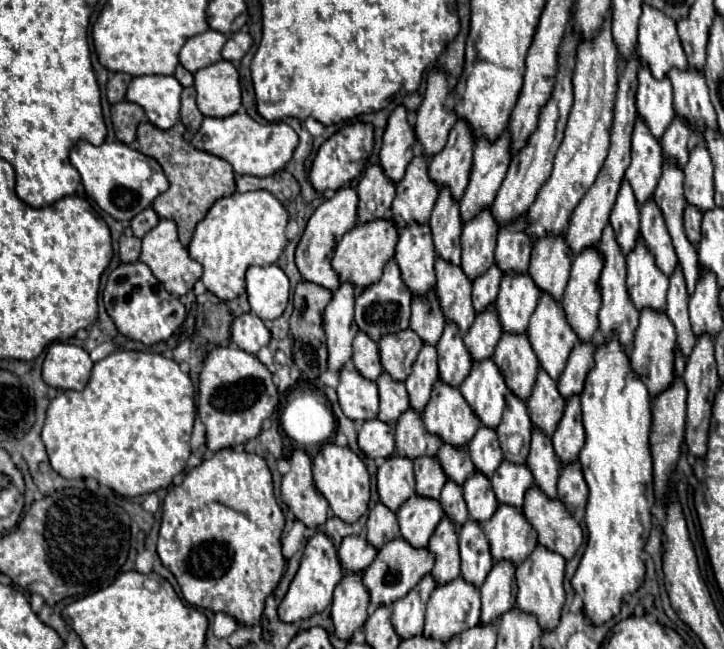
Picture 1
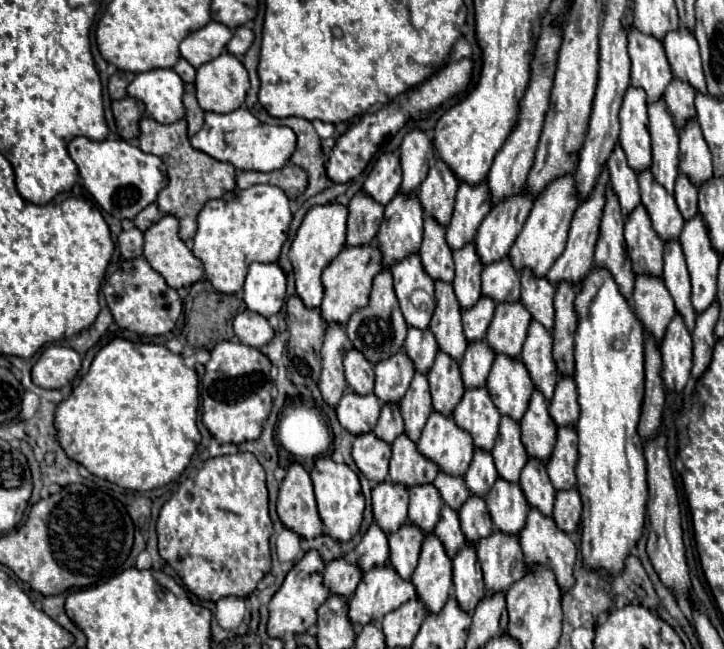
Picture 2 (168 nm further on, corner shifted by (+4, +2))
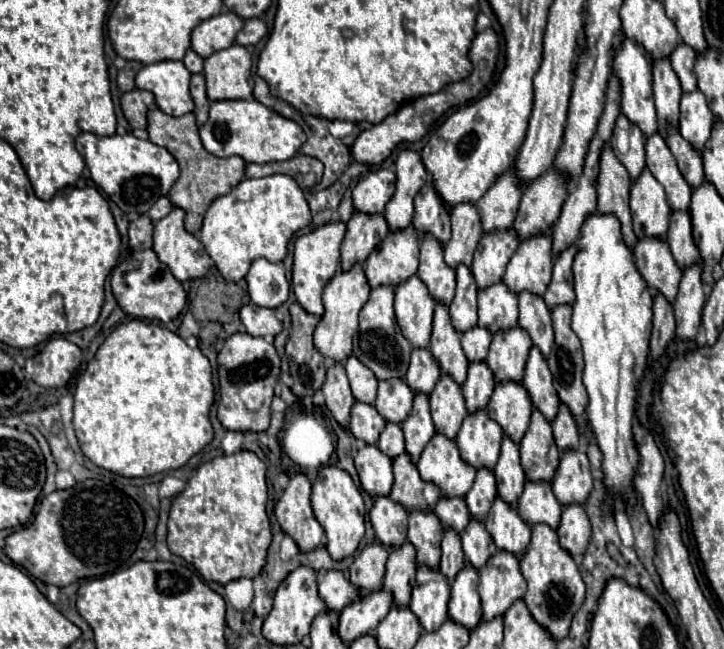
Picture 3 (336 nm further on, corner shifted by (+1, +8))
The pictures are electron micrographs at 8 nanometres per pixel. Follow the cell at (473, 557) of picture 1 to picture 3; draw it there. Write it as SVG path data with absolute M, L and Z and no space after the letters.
M465 565L453 585L449 601L449 617L473 629L481 621L481 599L479 599L479 571L473 565Z

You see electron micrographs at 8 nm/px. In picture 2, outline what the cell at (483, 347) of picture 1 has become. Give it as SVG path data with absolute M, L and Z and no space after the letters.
M486 341L470 343L466 353L464 353L464 359L460 361L460 373L462 373L464 389L484 387L492 363L494 363L494 353L486 345Z

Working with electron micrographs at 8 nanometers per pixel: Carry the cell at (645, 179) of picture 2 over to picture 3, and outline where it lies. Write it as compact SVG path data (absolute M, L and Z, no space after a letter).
M659 133L651 135L645 143L645 151L647 151L647 169L663 185L671 211L687 211L691 201L691 189L685 183L683 175L679 173L675 157L671 155L665 139Z

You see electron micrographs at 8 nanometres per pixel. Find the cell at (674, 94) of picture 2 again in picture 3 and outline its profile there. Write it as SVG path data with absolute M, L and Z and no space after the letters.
M679 43L675 53L671 55L671 67L677 73L677 77L681 81L681 89L685 93L691 93L691 91L697 89L697 81L695 81L695 75L693 75L695 57L697 57L697 53L683 43Z

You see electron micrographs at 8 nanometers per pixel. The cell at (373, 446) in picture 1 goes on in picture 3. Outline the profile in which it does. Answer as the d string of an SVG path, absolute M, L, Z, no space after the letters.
M361 445L355 457L361 487L375 495L389 495L393 485L391 459L377 445Z

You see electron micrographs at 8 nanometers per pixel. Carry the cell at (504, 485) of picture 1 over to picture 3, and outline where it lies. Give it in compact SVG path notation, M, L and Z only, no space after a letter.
M499 495L491 505L491 511L485 519L485 527L499 549L507 549L515 555L523 553L523 549L527 547L527 541L531 539L529 523L525 523L517 513L517 509L513 509Z

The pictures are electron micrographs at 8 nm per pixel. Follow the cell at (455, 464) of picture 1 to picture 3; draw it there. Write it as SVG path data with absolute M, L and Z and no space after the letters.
M441 495L439 503L435 507L435 513L439 513L439 521L443 521L443 525L455 525L455 529L459 529L459 533L463 533L463 529L467 527L469 521L469 509L463 497L449 497L449 495Z

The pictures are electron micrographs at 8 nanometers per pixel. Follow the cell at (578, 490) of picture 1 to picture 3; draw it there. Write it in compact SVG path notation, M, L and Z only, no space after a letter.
M579 503L563 505L557 535L561 547L567 549L573 557L583 555L583 549L587 549L587 541L591 537L591 525L585 509Z

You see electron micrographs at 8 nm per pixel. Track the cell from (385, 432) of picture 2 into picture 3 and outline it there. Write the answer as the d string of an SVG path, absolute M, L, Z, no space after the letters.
M387 421L387 425L385 425L385 429L383 429L377 445L389 457L397 457L399 453L403 453L405 451L405 437L403 437L401 425Z

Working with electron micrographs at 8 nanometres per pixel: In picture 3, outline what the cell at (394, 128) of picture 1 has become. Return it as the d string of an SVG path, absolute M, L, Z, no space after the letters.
M377 169L353 189L353 205L355 209L363 209L363 213L383 213L393 193L395 173L391 169Z

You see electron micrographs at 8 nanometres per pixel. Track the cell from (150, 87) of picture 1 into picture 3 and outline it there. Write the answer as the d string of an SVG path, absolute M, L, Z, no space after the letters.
M159 61L141 67L135 85L137 89L151 91L163 113L179 117L195 107L189 95L189 79L191 73L181 61Z

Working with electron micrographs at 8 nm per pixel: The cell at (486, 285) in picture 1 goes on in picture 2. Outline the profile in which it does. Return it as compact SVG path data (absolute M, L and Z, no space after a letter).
M480 297L480 301L472 307L462 311L462 327L464 327L464 337L468 343L474 343L476 339L484 339L488 325L494 315L494 301L488 297Z

